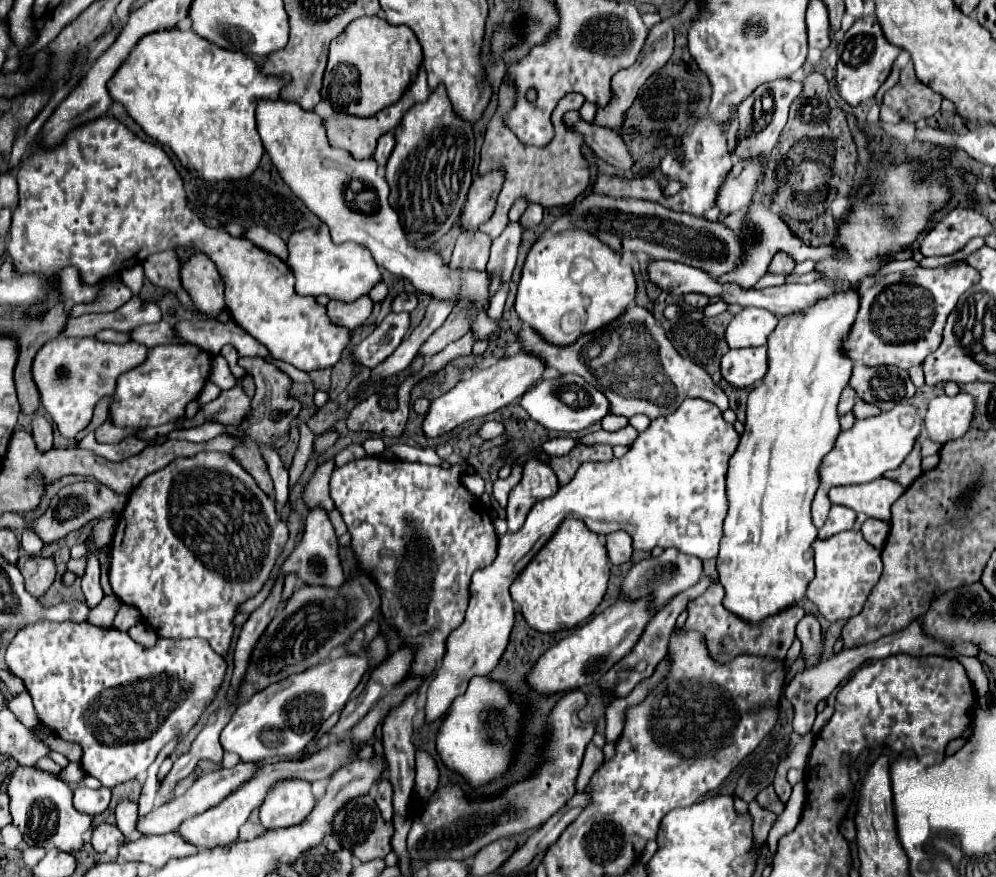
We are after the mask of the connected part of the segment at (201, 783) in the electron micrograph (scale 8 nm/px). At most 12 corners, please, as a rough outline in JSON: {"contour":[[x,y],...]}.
{"contour":[[238,763],[196,779],[180,797],[138,817],[142,835],[178,829],[254,775]]}

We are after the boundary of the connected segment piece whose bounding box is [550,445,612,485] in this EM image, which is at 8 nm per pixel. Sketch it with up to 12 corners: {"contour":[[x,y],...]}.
{"contour":[[604,445],[584,447],[552,457],[558,483],[566,485],[586,461],[608,461]]}

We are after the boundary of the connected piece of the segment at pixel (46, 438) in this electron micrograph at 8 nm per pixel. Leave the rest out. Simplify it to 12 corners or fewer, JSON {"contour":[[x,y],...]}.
{"contour":[[42,415],[32,419],[38,449],[52,449],[52,425]]}

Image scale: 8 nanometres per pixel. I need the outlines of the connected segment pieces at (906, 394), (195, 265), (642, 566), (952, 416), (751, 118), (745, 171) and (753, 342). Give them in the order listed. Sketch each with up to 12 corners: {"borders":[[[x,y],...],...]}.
{"borders":[[[854,365],[850,387],[890,411],[916,391],[908,371]],[[192,255],[180,271],[194,309],[216,321],[224,285],[214,263]],[[678,549],[626,573],[620,595],[662,609],[704,575],[702,559]],[[968,393],[930,401],[924,427],[944,445],[972,421]],[[802,83],[760,85],[738,107],[740,159],[766,161]],[[738,161],[718,191],[730,215],[752,201],[764,177],[762,161]],[[746,307],[726,327],[730,349],[766,345],[778,319]]]}

